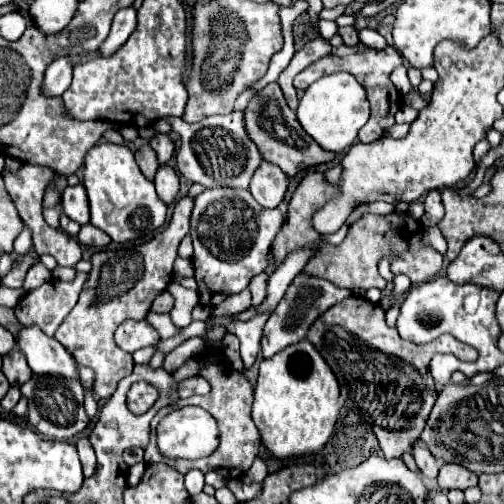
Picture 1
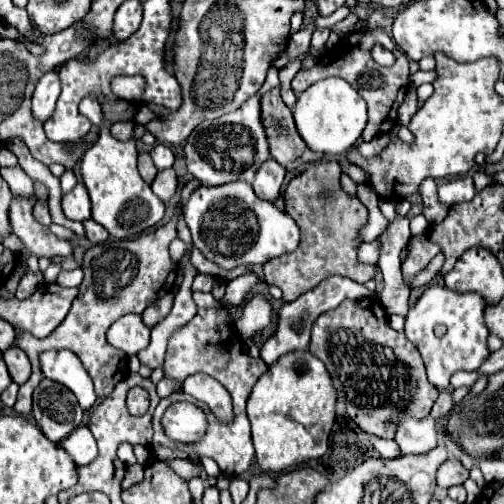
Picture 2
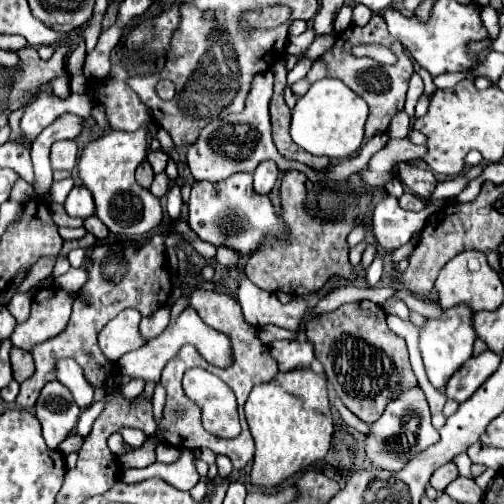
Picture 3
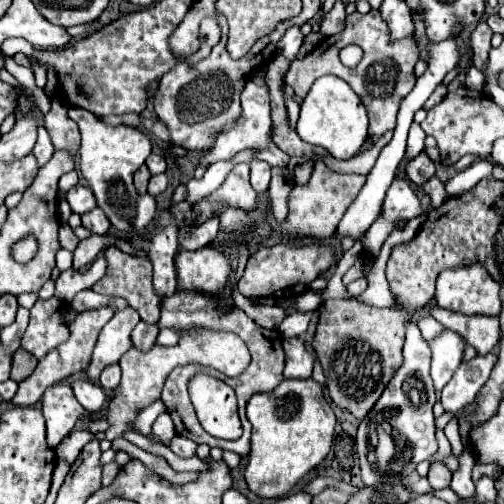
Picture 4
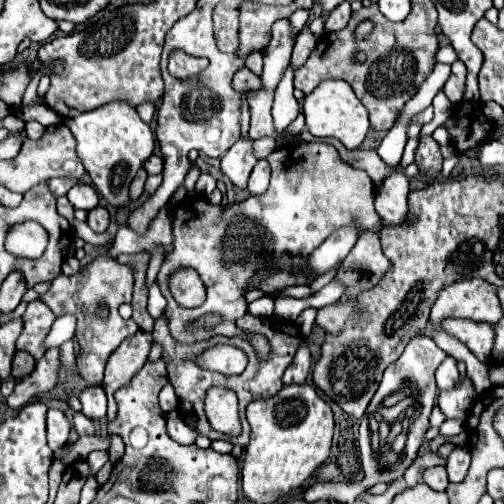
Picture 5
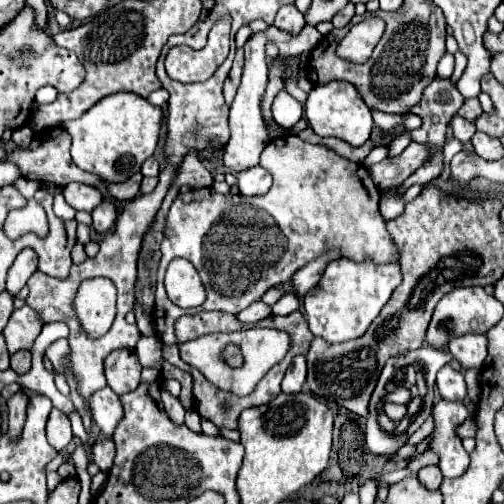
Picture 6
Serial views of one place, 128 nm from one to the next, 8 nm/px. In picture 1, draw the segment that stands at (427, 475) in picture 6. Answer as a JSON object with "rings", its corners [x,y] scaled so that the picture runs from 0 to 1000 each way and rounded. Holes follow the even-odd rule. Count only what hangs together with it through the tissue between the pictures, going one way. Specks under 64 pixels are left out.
{"rings":[[[881,921],[873,929],[873,940],[869,940],[869,964],[881,972],[893,972],[893,968],[925,972],[925,968],[948,964],[948,944],[933,933],[925,933],[921,925]]]}

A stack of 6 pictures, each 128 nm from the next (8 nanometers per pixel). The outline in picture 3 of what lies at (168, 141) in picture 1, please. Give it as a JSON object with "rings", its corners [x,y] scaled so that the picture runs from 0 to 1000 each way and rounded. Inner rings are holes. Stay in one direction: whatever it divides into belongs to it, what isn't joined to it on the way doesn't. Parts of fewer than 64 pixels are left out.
{"rings":[[[310,298],[310,302],[294,302],[294,321],[298,329],[306,333],[310,345],[325,341],[329,337],[329,325],[333,325],[333,306],[325,298]]]}

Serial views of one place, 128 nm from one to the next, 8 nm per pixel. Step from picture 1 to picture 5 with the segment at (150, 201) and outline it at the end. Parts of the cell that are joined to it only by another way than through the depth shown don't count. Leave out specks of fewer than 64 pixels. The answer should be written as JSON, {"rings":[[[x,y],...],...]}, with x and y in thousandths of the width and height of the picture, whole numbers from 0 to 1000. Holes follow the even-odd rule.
{"rings":[[[222,202],[190,218],[167,222],[151,234],[131,234],[127,246],[151,270],[155,310],[175,349],[183,353],[194,385],[214,401],[214,409],[226,409],[234,417],[254,413],[258,361],[306,298],[306,270],[298,250],[286,246],[274,234],[270,218],[250,202]]]}

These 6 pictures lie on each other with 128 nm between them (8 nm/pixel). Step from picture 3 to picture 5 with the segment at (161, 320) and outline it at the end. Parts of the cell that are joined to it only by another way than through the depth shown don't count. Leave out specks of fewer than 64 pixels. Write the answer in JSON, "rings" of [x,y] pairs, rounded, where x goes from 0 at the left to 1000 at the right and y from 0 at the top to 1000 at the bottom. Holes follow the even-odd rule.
{"rings":[[[274,655],[266,667],[246,675],[238,690],[218,706],[206,738],[206,758],[202,758],[202,770],[210,774],[214,790],[214,835],[226,833],[232,819],[226,778],[238,766],[254,762],[262,746],[278,734],[278,722],[286,722],[294,710],[298,687],[302,687],[302,667],[294,659]]]}

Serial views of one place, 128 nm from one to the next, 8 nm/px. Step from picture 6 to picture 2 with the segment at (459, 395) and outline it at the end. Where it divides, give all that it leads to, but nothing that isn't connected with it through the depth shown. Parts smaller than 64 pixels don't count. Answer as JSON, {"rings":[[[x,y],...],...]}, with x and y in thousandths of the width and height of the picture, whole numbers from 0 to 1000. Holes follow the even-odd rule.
{"rings":[[[861,563],[861,567],[841,571],[829,599],[810,615],[810,627],[802,639],[802,663],[817,683],[829,687],[829,694],[841,710],[841,722],[845,722],[849,754],[869,774],[889,770],[893,746],[901,738],[909,738],[909,734],[940,738],[944,730],[952,730],[952,722],[960,722],[960,714],[968,714],[968,706],[972,706],[968,663],[972,659],[960,639],[964,607],[968,607],[968,599],[952,583],[897,579],[881,563]],[[869,643],[881,643],[889,651],[881,671],[861,667],[861,647],[869,647]]]}

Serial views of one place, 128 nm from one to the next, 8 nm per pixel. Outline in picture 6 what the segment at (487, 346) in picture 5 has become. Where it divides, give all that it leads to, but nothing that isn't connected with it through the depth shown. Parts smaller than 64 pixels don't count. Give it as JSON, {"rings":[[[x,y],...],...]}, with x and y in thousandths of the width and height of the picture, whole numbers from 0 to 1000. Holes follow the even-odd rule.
{"rings":[[[921,663],[921,667],[905,667],[889,679],[889,694],[901,702],[901,710],[917,722],[921,734],[929,730],[956,730],[960,710],[964,710],[964,687],[968,687],[968,671],[964,663]]]}

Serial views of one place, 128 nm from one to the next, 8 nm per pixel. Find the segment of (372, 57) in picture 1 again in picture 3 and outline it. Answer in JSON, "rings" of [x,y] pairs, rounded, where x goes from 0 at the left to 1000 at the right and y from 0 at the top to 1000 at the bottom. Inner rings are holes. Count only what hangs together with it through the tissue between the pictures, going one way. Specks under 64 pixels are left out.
{"rings":[[[738,32],[738,40],[726,52],[718,52],[718,56],[714,52],[690,52],[690,60],[671,67],[663,95],[651,99],[647,107],[639,107],[623,123],[619,139],[579,171],[579,183],[587,187],[587,194],[595,194],[611,183],[611,175],[627,159],[635,159],[635,155],[675,155],[694,179],[702,179],[710,190],[718,190],[726,198],[726,206],[734,210],[734,226],[730,226],[730,242],[726,242],[726,274],[738,274],[750,262],[766,262],[778,230],[802,214],[810,159],[813,159],[817,147],[821,147],[817,119],[813,119],[813,111],[806,111],[798,87],[786,83],[774,71],[758,32]],[[710,87],[758,87],[786,107],[790,123],[782,131],[762,131],[762,127],[750,127],[734,115],[706,115],[706,111],[698,111],[698,95],[710,91]]]}

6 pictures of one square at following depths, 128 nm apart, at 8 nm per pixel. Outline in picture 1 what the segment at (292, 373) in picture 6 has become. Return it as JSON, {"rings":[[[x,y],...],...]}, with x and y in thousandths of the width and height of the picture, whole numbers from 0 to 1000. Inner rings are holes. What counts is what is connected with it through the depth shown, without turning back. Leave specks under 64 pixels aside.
{"rings":[[[595,540],[579,563],[571,567],[563,591],[556,595],[556,603],[548,607],[548,615],[540,619],[536,635],[524,647],[524,667],[520,667],[520,706],[524,710],[540,710],[544,702],[552,702],[556,694],[563,694],[575,683],[587,683],[595,675],[607,671],[611,651],[619,647],[619,639],[643,623],[655,607],[679,599],[687,587],[694,587],[698,579],[687,571],[671,571],[663,563],[655,563],[651,556],[639,552],[623,552],[611,548],[607,540]]]}

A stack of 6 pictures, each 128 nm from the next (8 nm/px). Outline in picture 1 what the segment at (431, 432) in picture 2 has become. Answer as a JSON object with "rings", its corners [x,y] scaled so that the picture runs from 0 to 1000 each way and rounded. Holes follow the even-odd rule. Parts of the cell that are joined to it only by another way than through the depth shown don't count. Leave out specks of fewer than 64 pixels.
{"rings":[[[825,877],[825,881],[821,881],[821,889],[817,889],[817,905],[821,905],[821,913],[825,913],[829,933],[837,937],[837,944],[841,944],[845,952],[865,952],[873,925],[869,925],[865,909],[857,909],[853,893],[849,893],[837,877]]]}

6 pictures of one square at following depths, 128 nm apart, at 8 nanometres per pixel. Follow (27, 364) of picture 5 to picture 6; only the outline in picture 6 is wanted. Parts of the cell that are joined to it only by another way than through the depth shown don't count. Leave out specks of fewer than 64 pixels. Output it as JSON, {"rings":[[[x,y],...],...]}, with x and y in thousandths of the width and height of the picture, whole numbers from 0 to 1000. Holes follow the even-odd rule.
{"rings":[[[40,694],[20,706],[20,730],[32,742],[52,742],[60,734],[60,694]]]}

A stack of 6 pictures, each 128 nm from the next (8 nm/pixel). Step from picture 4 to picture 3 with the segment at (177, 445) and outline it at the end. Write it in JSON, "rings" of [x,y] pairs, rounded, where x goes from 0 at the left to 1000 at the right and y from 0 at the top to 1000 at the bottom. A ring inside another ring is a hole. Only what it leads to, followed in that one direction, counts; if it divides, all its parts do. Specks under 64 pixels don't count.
{"rings":[[[361,893],[357,901],[357,913],[345,917],[345,921],[302,921],[302,925],[290,925],[290,929],[254,929],[246,933],[242,940],[242,956],[250,960],[270,960],[270,956],[282,956],[290,948],[321,948],[329,952],[333,960],[341,960],[345,968],[353,972],[381,972],[389,964],[389,956],[397,952],[389,929],[385,929],[385,897],[377,893]]]}

